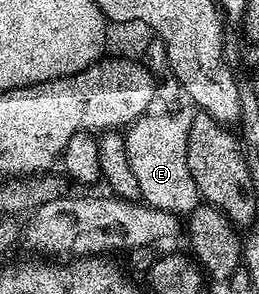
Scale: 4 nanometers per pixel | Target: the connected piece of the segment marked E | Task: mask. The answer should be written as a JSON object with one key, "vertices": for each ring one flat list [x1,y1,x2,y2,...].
{"vertices":[[183,108,167,110,163,114,148,112,126,129,126,151,130,167,137,177,142,199,157,209,188,215,200,204,199,189,188,164,188,136,194,115]]}

